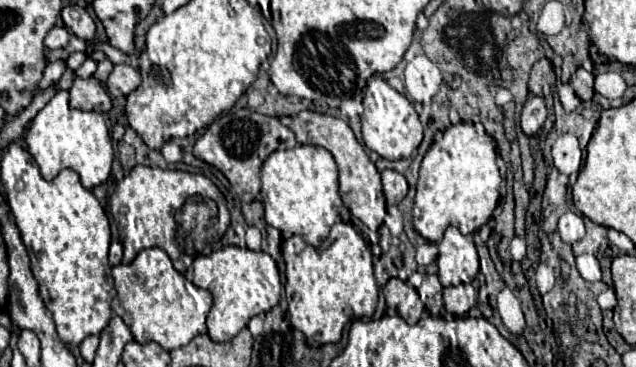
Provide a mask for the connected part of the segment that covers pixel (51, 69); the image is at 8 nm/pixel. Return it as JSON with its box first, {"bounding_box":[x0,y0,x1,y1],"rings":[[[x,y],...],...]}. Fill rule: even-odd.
{"bounding_box":[34,60,66,96],"rings":[[[58,60],[58,62],[50,62],[44,70],[44,76],[40,80],[40,90],[34,90],[34,96],[38,96],[40,92],[44,92],[48,86],[52,86],[66,70],[66,62],[64,60]]]}

